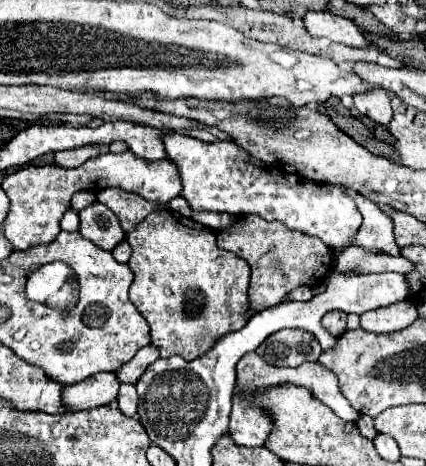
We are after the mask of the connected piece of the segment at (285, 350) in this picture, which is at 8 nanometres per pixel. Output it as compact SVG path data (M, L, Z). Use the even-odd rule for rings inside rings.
M275 332L257 350L267 364L299 366L301 362L315 362L321 346L309 332Z

